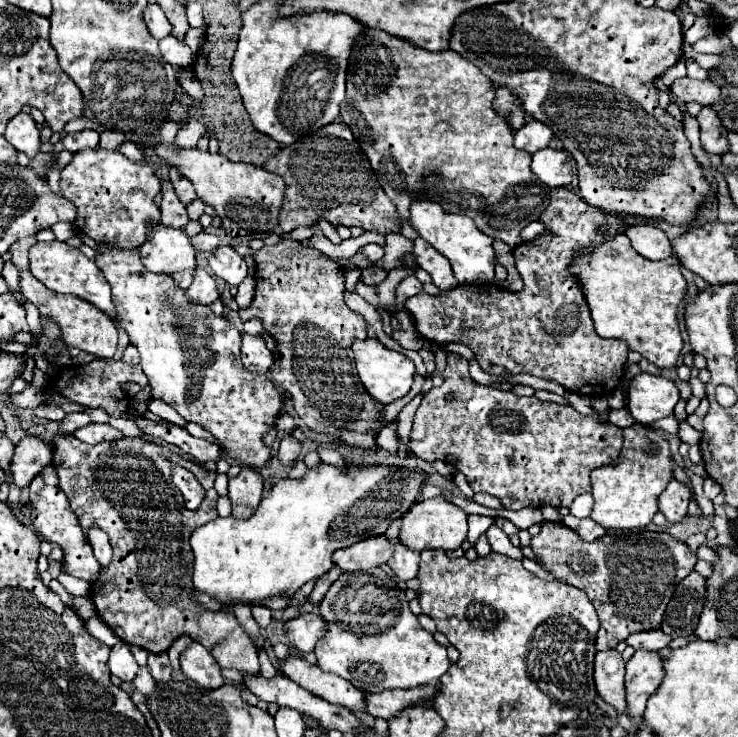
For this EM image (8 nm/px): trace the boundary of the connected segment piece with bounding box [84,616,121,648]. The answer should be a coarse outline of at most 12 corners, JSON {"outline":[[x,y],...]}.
{"outline":[[97,616],[84,622],[95,639],[113,647],[120,638]]}

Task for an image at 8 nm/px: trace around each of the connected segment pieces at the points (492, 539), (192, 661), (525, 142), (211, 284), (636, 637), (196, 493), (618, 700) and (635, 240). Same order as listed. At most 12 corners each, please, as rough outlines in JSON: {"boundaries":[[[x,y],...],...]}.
{"boundaries":[[[493,524],[485,534],[495,552],[523,558],[521,548]],[[191,642],[179,656],[181,670],[205,690],[223,686],[213,656]],[[531,120],[515,132],[515,148],[533,154],[547,148],[551,128]],[[197,268],[187,296],[193,302],[213,304],[219,298],[215,280]],[[661,630],[625,640],[635,650],[661,650],[671,642]],[[173,466],[173,484],[181,490],[185,506],[197,510],[203,488],[189,470]],[[617,650],[595,654],[595,686],[625,712],[625,662]],[[631,224],[625,234],[647,260],[671,256],[663,230]]]}

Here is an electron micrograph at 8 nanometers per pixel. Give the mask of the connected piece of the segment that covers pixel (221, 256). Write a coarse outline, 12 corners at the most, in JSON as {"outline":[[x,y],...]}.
{"outline":[[219,246],[207,260],[229,286],[247,276],[245,258]]}

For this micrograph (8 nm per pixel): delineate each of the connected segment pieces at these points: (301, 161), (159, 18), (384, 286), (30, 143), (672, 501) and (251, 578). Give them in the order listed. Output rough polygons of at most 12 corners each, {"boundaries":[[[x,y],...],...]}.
{"boundaries":[[[343,122],[281,148],[283,232],[401,230]],[[159,4],[145,8],[145,24],[159,40],[171,34],[171,22]],[[411,268],[389,272],[387,280],[377,286],[381,308],[395,309],[395,290]],[[19,112],[5,130],[15,150],[33,158],[41,136],[29,114]],[[671,480],[659,496],[659,510],[669,522],[687,516],[691,490]],[[325,462],[191,534],[195,590],[259,604],[417,502],[427,472]]]}

